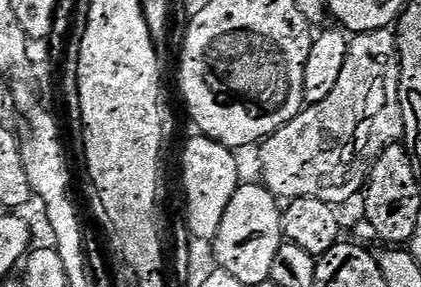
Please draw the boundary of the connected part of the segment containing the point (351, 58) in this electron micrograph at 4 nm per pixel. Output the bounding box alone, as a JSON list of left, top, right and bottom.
[261,27,400,205]

